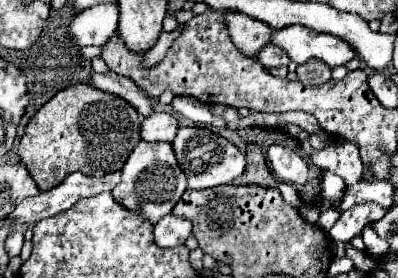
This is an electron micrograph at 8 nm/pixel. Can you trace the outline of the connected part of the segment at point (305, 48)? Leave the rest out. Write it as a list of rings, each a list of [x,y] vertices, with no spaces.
[[[285,27],[281,31],[273,31],[271,43],[281,45],[297,65],[303,65],[309,59],[319,59],[327,63],[327,67],[335,69],[357,57],[355,49],[345,39],[309,31],[307,27]]]

